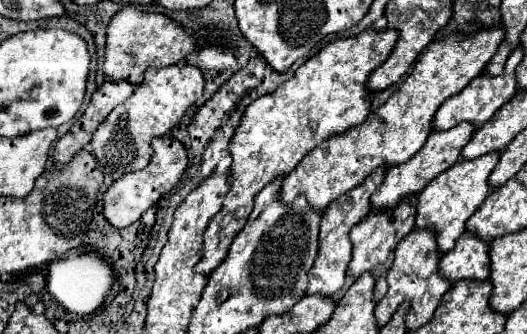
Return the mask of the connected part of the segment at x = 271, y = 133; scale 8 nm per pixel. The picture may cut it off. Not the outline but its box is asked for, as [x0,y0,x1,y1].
[195,27,399,275]

